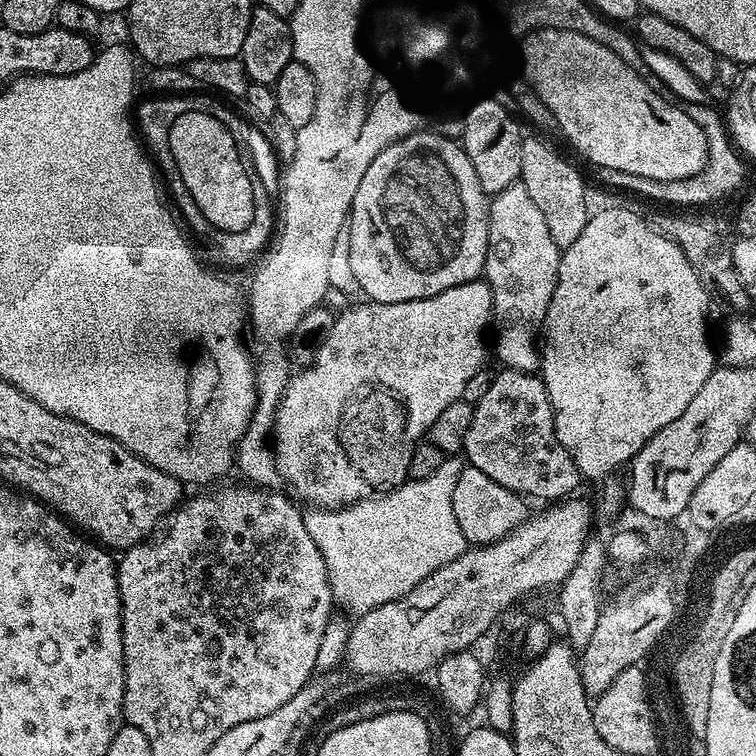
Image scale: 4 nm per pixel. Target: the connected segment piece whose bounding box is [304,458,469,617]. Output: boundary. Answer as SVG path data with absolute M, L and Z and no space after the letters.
M445 458L442 466L438 466L438 470L430 474L430 478L408 480L382 496L371 496L369 500L359 500L357 504L348 504L345 508L312 506L304 512L306 530L310 538L314 538L326 562L332 603L337 609L345 608L340 610L358 617L386 602L394 602L410 594L410 590L414 590L418 582L430 578L434 570L446 566L446 562L454 562L454 558L466 551L469 542L454 518L452 501L452 491L458 482L458 474L462 474L465 466L463 459Z

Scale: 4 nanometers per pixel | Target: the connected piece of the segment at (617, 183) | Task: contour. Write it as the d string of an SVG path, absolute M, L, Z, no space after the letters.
M685 103L683 110L698 122L702 128L702 134L706 134L708 143L708 162L704 169L690 178L682 178L674 182L662 182L654 178L642 178L634 174L625 172L611 173L610 179L616 188L625 188L628 192L633 192L636 196L645 196L648 200L661 200L664 204L677 204L680 210L696 210L699 204L716 204L719 200L724 200L727 196L732 196L736 191L743 189L744 184L744 164L746 160L738 151L727 127L725 121L712 108L707 108L707 103L690 104Z

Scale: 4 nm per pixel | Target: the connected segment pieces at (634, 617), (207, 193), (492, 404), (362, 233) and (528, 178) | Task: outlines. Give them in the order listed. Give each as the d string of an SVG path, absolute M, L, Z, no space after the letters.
M653 580L653 583L655 589L630 594L629 597L619 599L619 603L612 604L611 608L604 612L604 619L600 620L596 635L591 635L590 642L583 652L579 653L578 667L586 697L595 698L610 690L610 682L614 682L613 677L620 668L640 656L652 643L653 636L668 622L669 612L672 610L667 593L659 588L659 580Z
M182 114L170 126L168 141L170 154L178 162L178 174L182 174L186 187L192 188L195 205L200 204L199 210L208 212L206 220L214 220L219 228L248 220L248 180L240 180L240 164L232 164L235 140L222 122L209 114Z
M504 368L500 370L500 373L497 371L495 375L493 375L490 386L486 390L486 394L482 394L480 398L474 401L472 418L470 420L470 430L466 430L466 442L464 443L462 456L471 467L482 470L482 474L486 474L486 478L494 478L494 482L498 482L498 486L502 486L511 492L518 492L525 498L531 498L531 496L533 496L536 500L548 500L544 502L559 502L565 498L571 497L573 493L575 493L572 491L574 491L579 484L582 484L582 477L578 470L578 466L574 462L574 458L565 450L562 446L562 442L558 442L558 434L554 426L554 410L550 406L550 394L546 390L543 379L541 379L539 375L531 372L519 372L513 368Z
M421 130L405 140L386 146L366 166L358 194L352 203L354 214L346 221L350 242L350 267L358 278L361 293L371 303L393 304L430 298L454 286L481 279L488 253L489 197L474 174L474 165L463 147L444 136Z
M525 138L522 142L522 170L519 183L523 184L526 194L534 198L542 218L550 229L550 238L560 249L571 246L578 234L586 230L586 222L590 215L588 208L588 192L584 189L584 180L580 172L564 156L559 156L544 140Z

